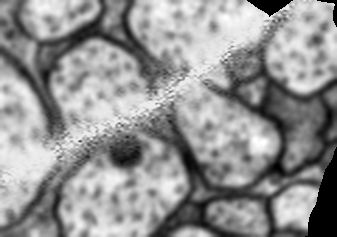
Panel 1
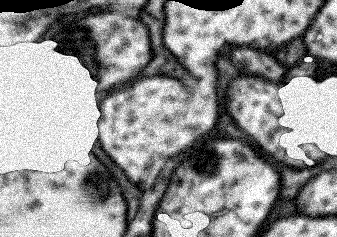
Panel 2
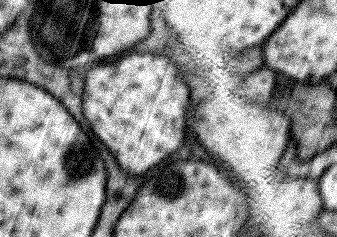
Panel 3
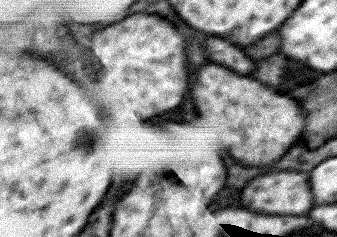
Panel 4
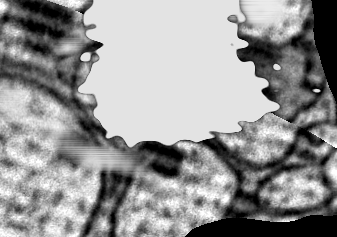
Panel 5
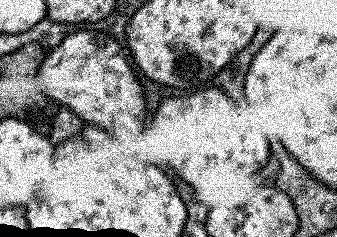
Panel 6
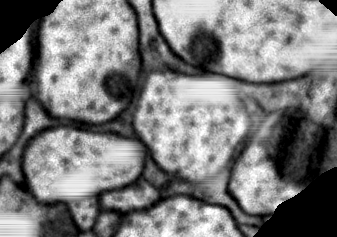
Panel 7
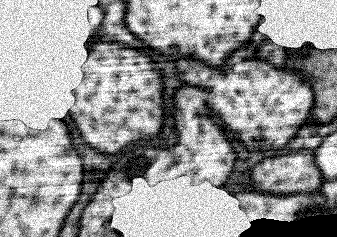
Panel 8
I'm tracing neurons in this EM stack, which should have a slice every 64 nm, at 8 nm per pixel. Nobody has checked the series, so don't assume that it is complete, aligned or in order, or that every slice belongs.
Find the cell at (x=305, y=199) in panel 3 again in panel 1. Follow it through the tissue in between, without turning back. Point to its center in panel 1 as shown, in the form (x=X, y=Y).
(x=239, y=218)

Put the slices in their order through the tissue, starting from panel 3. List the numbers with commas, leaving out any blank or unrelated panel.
3, 7, 2, 5, 4, 6, 8, 1

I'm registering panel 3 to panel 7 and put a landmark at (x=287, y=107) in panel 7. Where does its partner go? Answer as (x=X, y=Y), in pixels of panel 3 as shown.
(x=50, y=62)

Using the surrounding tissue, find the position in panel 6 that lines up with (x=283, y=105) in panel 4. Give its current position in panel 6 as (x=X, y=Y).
(x=60, y=90)

